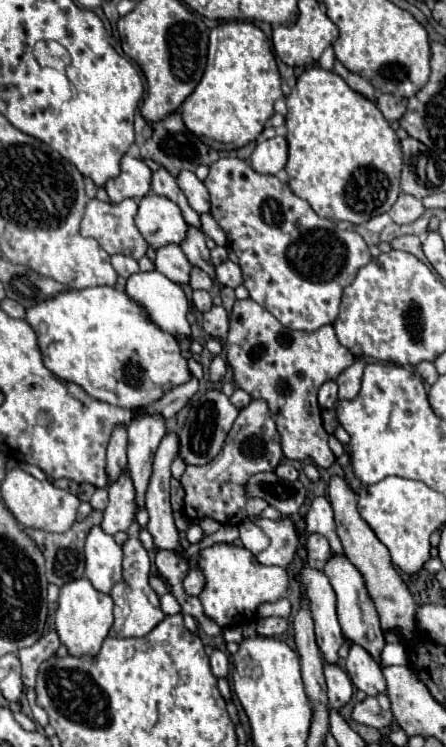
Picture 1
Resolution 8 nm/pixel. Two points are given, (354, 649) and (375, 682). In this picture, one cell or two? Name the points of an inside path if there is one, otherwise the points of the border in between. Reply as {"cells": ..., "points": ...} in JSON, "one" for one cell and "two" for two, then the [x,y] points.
{"cells":"one","points":[[366,665]]}

